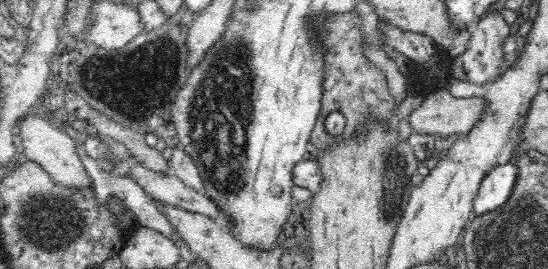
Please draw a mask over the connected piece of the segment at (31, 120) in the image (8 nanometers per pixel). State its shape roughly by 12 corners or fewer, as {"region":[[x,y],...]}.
{"region":[[32,114],[17,126],[27,160],[54,183],[93,190],[74,140]]}

